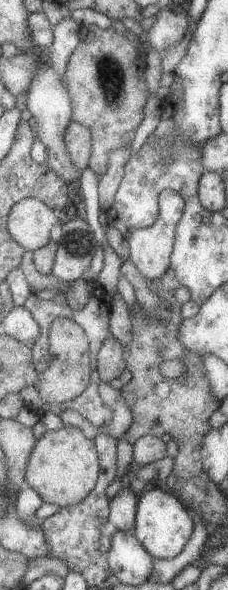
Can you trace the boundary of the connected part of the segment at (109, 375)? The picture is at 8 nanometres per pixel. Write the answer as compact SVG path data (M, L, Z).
M111 334L98 349L96 367L100 382L107 384L117 379L125 369L123 348Z

